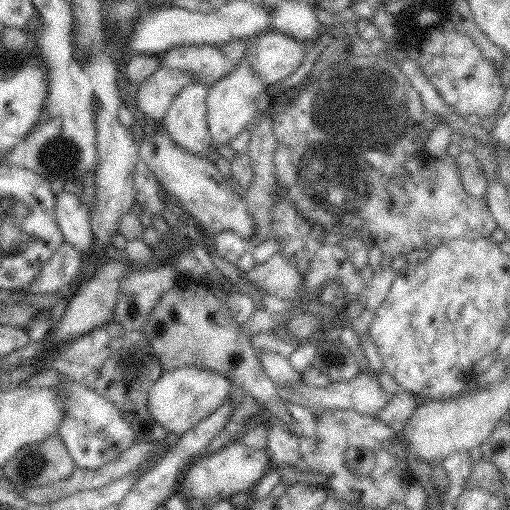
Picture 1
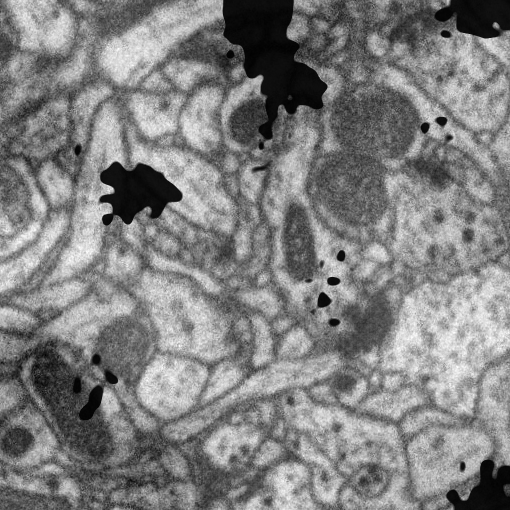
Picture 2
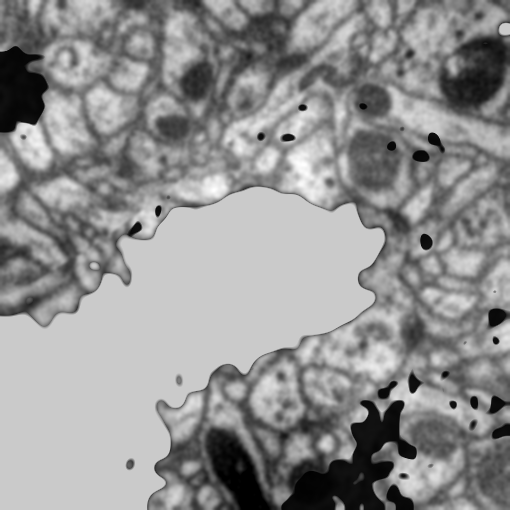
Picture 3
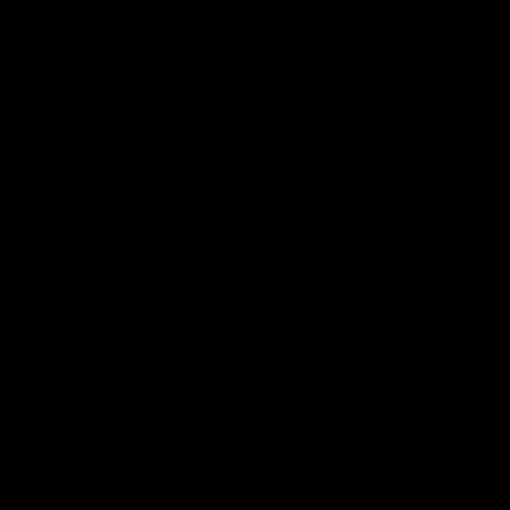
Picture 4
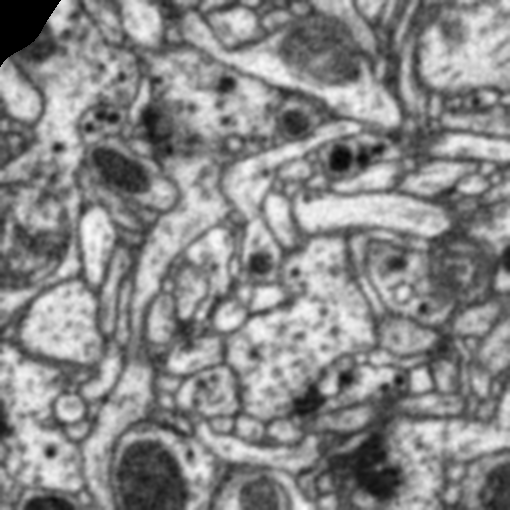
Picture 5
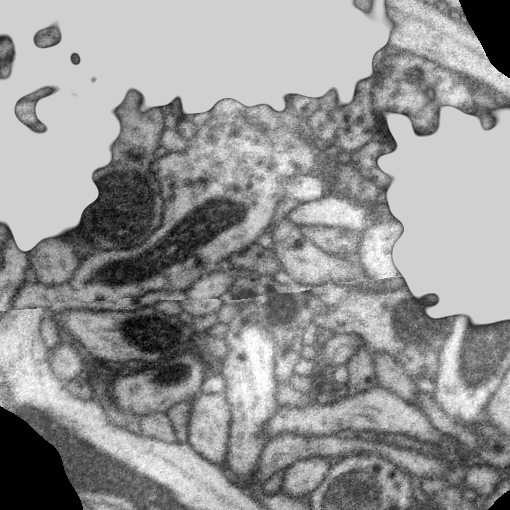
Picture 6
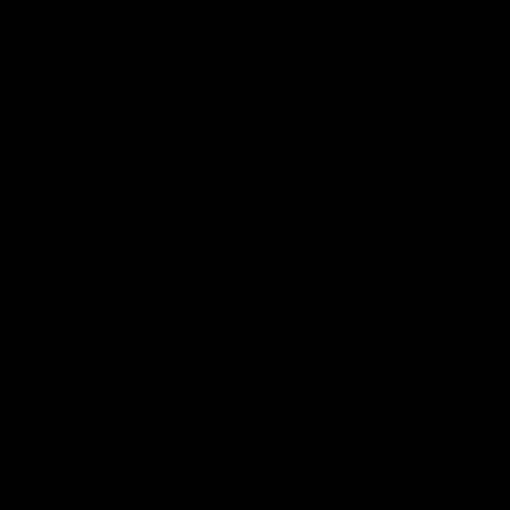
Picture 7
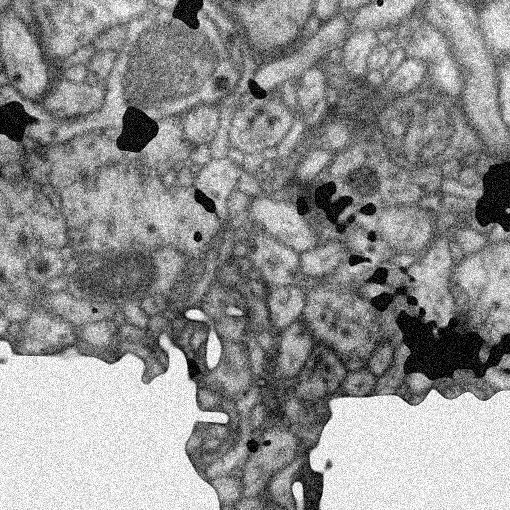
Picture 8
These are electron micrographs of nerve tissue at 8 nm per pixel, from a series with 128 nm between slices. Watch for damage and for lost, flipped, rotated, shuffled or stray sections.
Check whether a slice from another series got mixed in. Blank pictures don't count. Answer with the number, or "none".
none

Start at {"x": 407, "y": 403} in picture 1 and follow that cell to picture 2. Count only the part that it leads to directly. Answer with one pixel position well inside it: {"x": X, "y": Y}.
{"x": 414, "y": 422}

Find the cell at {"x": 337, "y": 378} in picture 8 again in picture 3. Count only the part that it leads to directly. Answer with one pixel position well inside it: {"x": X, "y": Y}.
{"x": 326, "y": 390}

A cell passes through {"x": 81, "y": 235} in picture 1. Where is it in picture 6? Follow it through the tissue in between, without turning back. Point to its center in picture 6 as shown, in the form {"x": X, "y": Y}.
{"x": 302, "y": 479}

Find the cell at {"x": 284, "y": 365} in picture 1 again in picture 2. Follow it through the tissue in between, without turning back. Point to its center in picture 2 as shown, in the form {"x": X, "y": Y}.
{"x": 351, "y": 441}

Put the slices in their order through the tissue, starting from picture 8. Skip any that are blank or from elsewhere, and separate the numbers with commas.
8, 5, 3, 6, 2, 1

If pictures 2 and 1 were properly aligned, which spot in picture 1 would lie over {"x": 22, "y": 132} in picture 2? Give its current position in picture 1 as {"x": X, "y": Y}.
{"x": 33, "y": 150}

